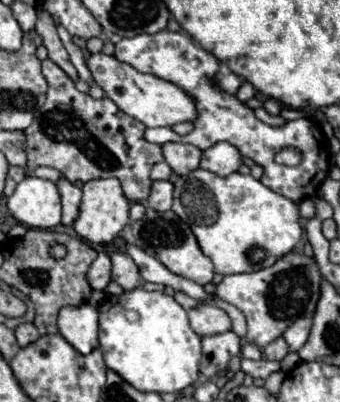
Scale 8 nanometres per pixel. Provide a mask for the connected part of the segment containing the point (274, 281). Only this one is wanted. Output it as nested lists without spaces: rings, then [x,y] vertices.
[[[290,251],[280,257],[272,267],[226,275],[222,283],[216,287],[216,295],[234,307],[238,307],[248,321],[248,339],[264,349],[274,339],[282,337],[282,333],[292,325],[298,317],[312,317],[316,311],[316,301],[320,297],[322,273],[314,257],[306,257],[304,253]]]

